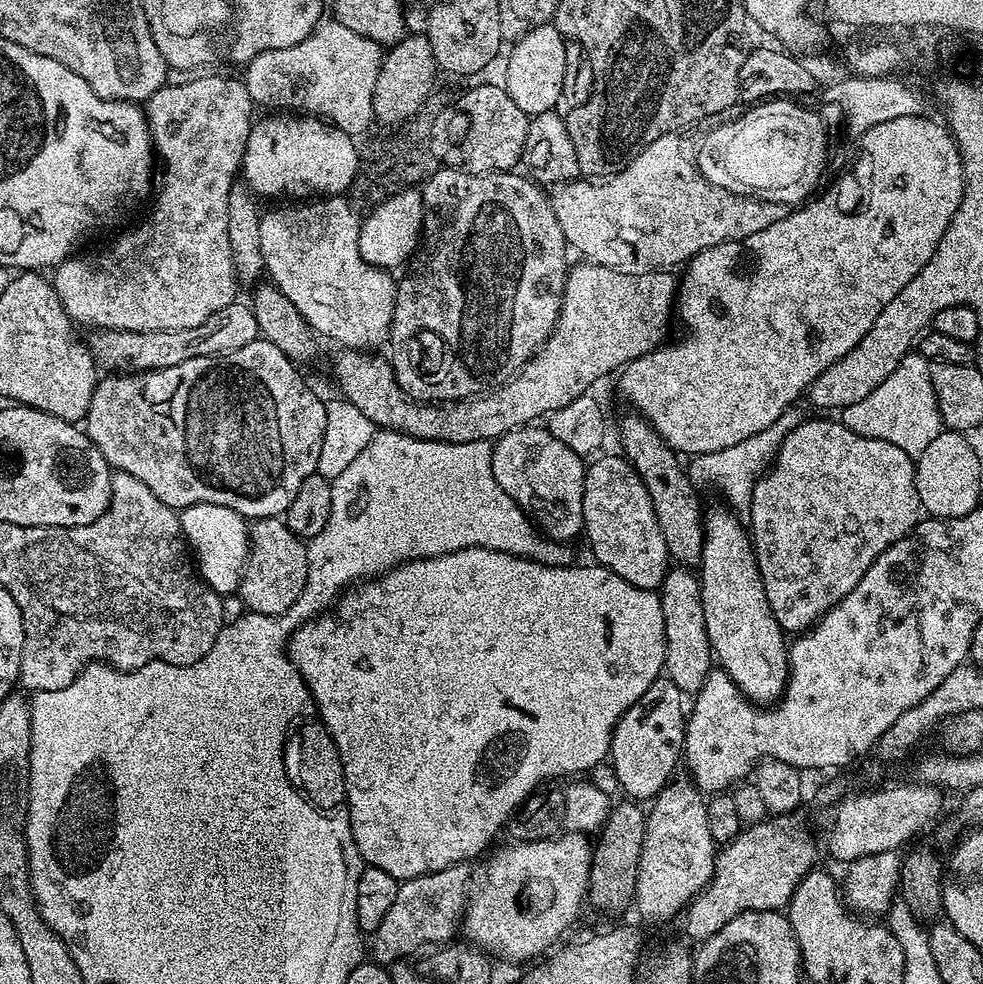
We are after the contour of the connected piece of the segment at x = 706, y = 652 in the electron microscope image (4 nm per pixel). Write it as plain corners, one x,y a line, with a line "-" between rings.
688,566
669,567
664,581
660,583
658,595
664,619
664,672
667,679
678,686
681,694
695,694
714,668
712,647
706,634
706,618
702,610
700,577

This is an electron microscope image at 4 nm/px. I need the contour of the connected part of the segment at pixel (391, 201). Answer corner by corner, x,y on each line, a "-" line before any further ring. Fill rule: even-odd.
419,187
401,188
393,196
387,196
381,204
371,209
369,216
365,215
360,221
360,233
358,234
358,250
362,258
375,268
396,270
396,267
407,265
411,261
424,231
424,194

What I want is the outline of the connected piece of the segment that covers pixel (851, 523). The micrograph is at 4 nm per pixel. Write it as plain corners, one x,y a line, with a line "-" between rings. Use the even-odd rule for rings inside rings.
836,418
808,420
805,424
804,421
797,423
796,427
784,437
784,441
780,443
780,448
776,452
776,459
772,461
764,475
756,481
752,491
752,503
747,509
746,515
752,519
750,535
756,554
756,565
760,568
760,577
766,590
766,598
770,602
770,610
774,614
774,618
785,633
803,634
807,632
817,620
824,617
825,612
829,612
835,604
842,602
842,598
846,598
846,594
850,594
850,590
854,590
854,586
858,586
858,582
866,574
866,570
870,570
873,562
890,545
901,540
903,536
909,535
912,529
920,523
922,509
918,490
915,489
915,468
913,457
908,456
906,450
898,450
898,446
894,446
894,442
882,442
878,438
866,438
862,434
854,434
854,430
850,430

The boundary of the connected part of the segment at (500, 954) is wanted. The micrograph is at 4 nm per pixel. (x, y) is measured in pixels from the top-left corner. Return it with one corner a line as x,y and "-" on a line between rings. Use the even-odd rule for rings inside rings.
565,831
559,838
550,840
539,840
538,842
530,842
529,844
521,844
519,842
509,843
509,848
504,848
501,852
496,852
488,860
488,865
484,868
484,873
477,878
476,884
471,885
468,902
462,917
462,932
465,932
467,943
480,949
481,952
489,957
497,956
500,960
509,960
510,963
516,964
519,960
532,960
535,956
543,957
548,947
567,930
572,924
572,919
580,912
580,907
585,907
586,897
588,895
588,879
590,878
590,870
592,869
592,849
593,845
588,844
588,840
584,836
579,836
576,832

